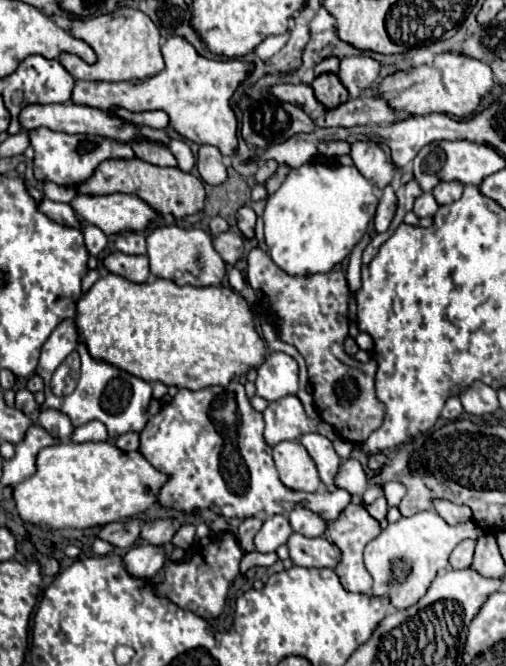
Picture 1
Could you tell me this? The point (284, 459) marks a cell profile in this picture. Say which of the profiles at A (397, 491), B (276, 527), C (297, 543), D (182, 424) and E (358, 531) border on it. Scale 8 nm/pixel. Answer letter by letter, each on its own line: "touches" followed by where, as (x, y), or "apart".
A: apart
B: apart
C: apart
D: touches (281, 480)
E: apart

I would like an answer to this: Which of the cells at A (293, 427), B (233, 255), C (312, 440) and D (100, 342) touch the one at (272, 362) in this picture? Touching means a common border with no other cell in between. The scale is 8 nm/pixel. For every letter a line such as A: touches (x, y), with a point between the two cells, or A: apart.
A: touches (283, 396)
B: apart
C: apart
D: touches (263, 358)

